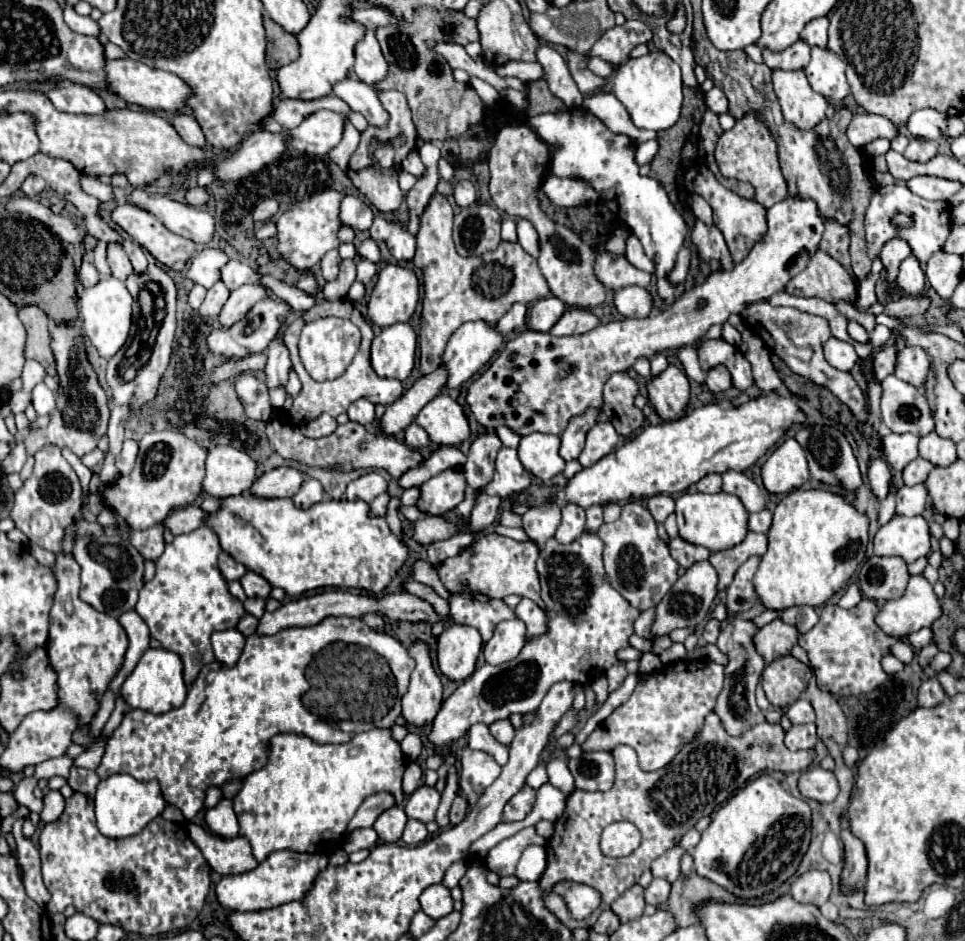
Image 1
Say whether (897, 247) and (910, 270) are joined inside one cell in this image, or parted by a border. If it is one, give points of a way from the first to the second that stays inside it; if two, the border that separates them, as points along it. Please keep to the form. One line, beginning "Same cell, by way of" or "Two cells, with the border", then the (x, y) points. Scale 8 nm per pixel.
Two cells, with the border (900, 292), (896, 282), (899, 267), (902, 260), (908, 258), (912, 253)

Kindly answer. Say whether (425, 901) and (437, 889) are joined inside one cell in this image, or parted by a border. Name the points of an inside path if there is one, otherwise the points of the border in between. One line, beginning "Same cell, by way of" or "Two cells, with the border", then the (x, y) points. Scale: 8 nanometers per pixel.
Same cell, by way of (431, 894)

